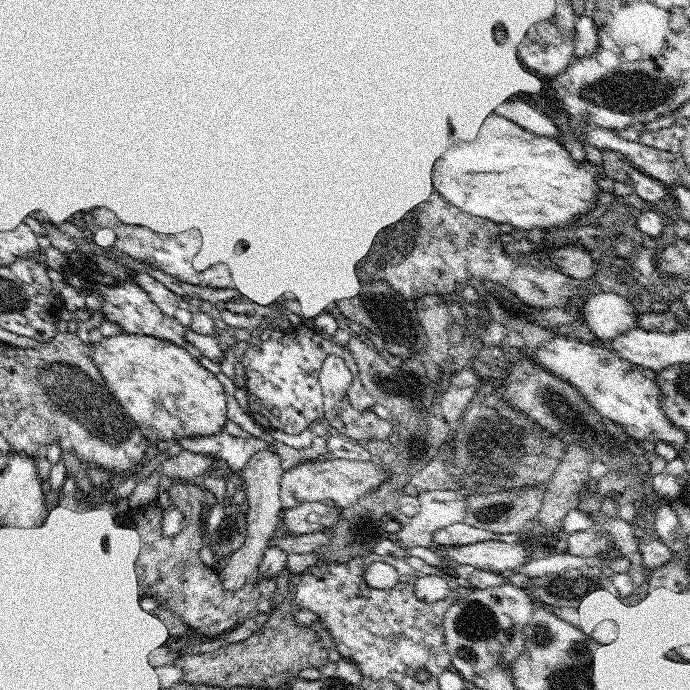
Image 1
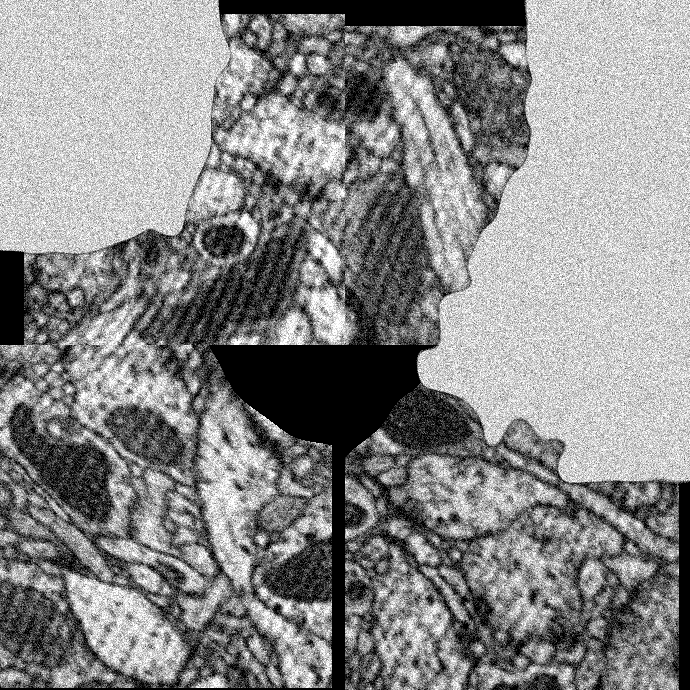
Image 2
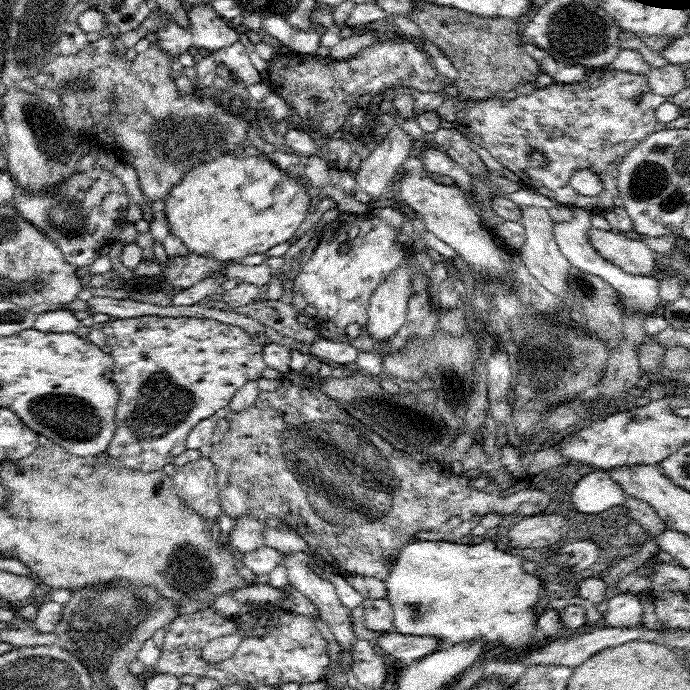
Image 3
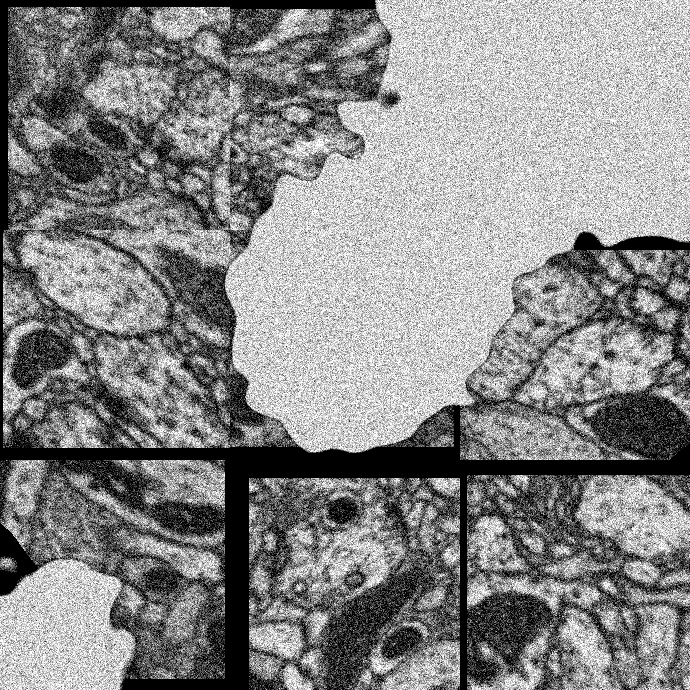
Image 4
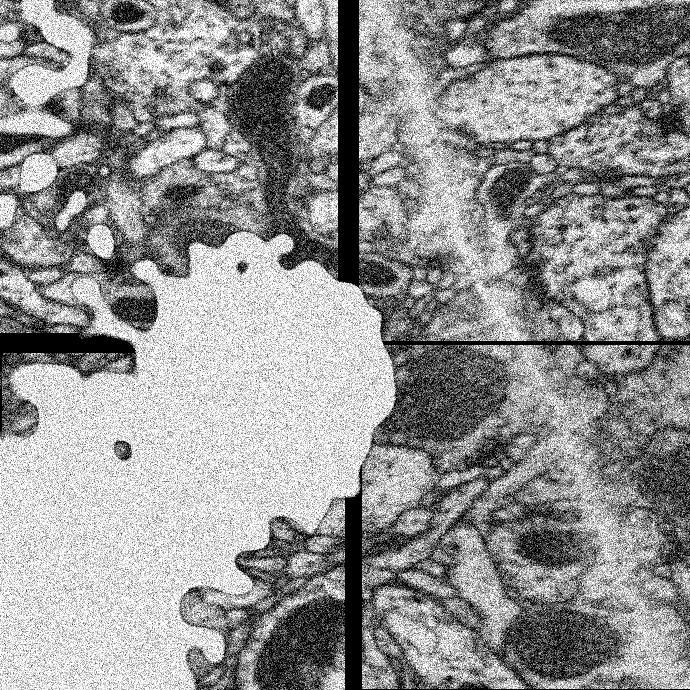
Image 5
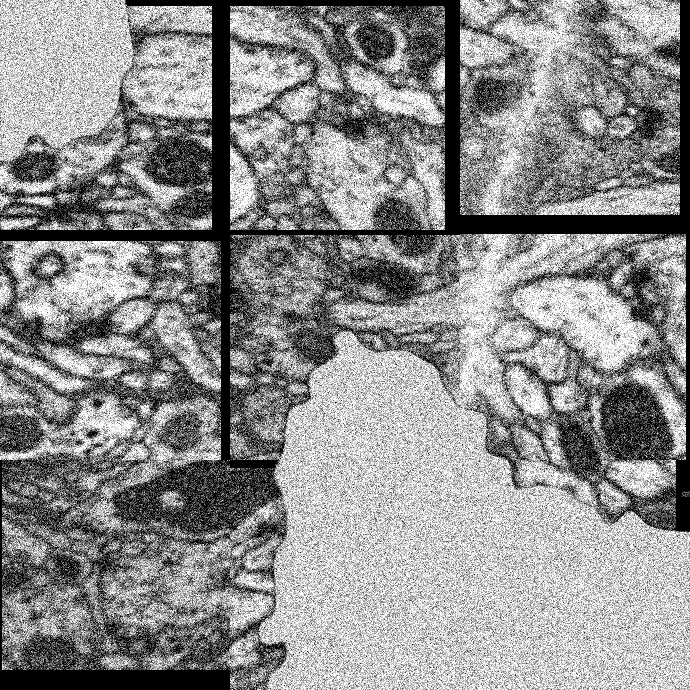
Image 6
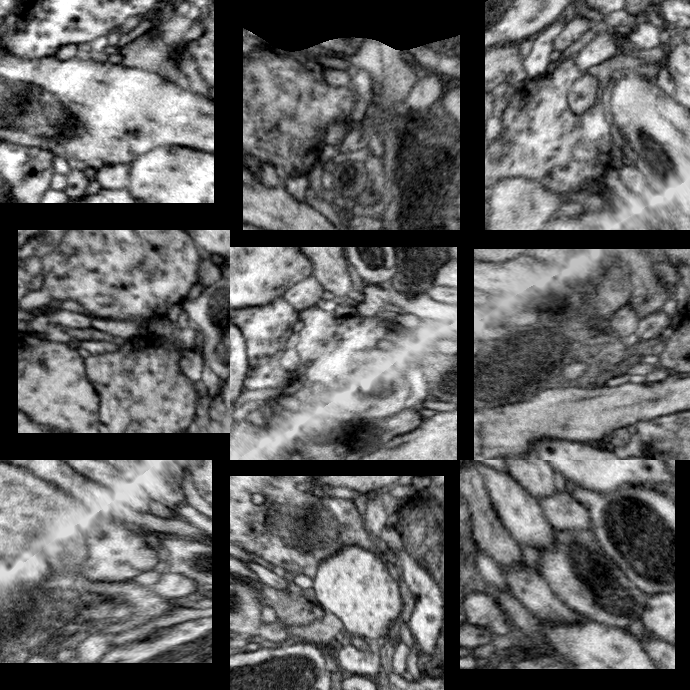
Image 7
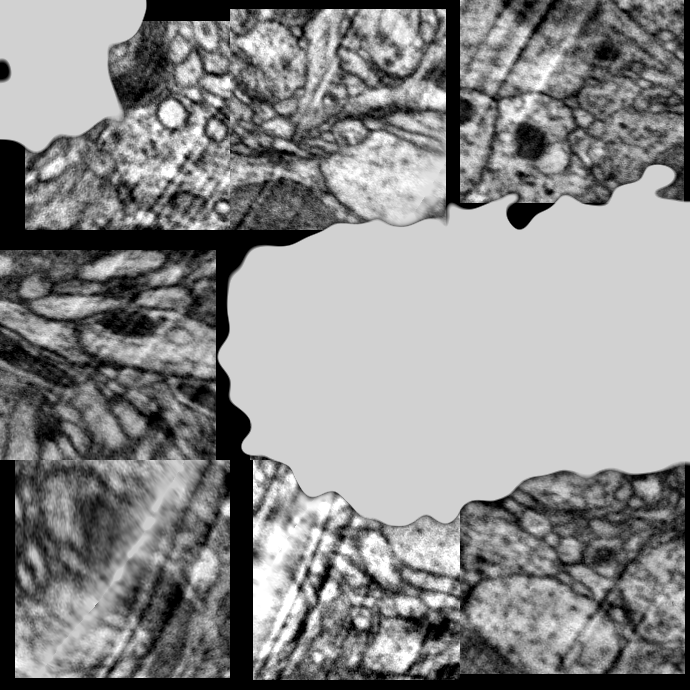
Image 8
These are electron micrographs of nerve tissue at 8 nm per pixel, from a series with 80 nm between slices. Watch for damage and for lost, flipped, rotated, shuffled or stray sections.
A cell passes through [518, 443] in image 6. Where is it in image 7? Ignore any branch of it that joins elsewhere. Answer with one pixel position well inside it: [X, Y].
[528, 587]

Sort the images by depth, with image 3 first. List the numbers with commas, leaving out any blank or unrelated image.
3, 1, 8, 5, 4, 2, 7, 6

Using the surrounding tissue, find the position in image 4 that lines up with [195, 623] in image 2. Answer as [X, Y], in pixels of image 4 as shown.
[590, 544]

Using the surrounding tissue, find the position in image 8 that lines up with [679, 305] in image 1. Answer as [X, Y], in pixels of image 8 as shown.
[115, 267]

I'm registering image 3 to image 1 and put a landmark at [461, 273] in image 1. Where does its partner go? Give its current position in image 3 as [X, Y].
[460, 494]

